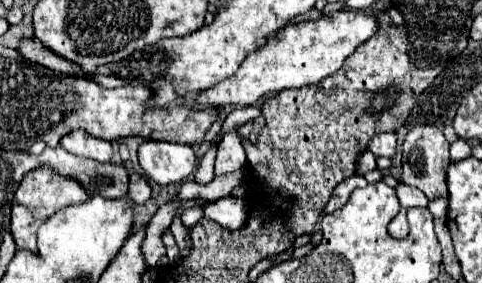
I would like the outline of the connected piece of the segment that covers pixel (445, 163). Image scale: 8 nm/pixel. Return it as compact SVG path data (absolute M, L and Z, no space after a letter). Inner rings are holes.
M419 125L413 127L405 141L403 141L403 183L421 189L429 201L435 201L437 197L447 197L447 183L445 173L451 163L449 157L449 141L445 139L443 131L433 125Z

